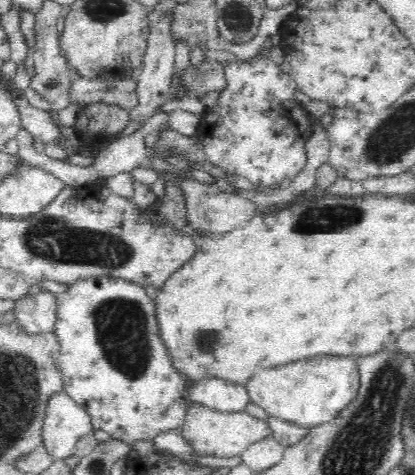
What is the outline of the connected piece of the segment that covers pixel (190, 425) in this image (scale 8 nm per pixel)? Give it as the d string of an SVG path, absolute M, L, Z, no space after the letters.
M190 404L181 427L181 436L187 443L191 455L196 457L236 457L252 443L266 436L271 431L264 419L251 416L247 412L226 413Z

